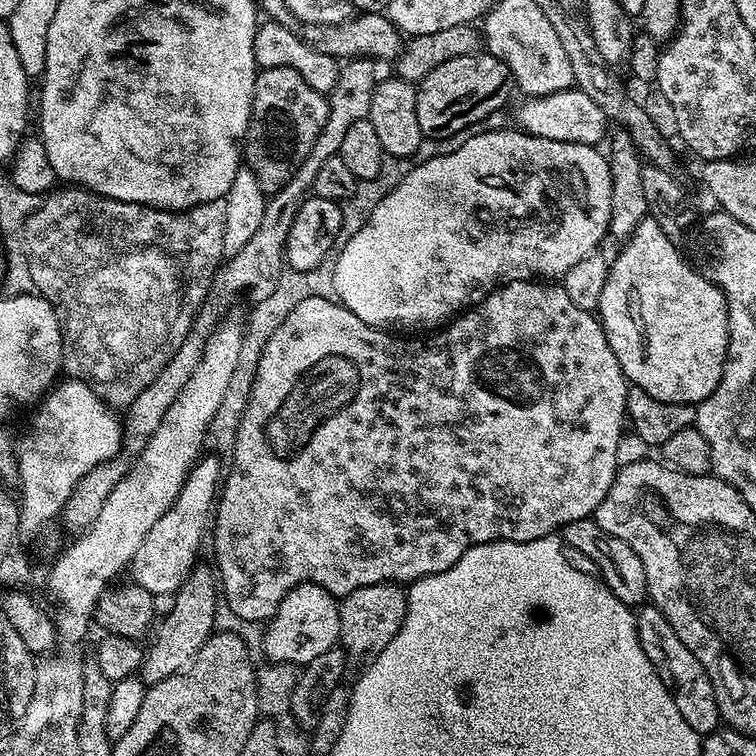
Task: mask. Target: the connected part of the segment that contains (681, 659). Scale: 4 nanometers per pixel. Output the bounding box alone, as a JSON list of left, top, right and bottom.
[634,602,722,734]

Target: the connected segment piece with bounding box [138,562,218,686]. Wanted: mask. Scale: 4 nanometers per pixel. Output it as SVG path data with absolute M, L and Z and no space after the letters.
M204 562L197 563L192 570L192 574L178 592L175 593L176 605L172 608L170 620L172 630L168 638L151 649L147 649L144 661L140 663L138 673L139 679L145 685L151 686L162 682L181 671L181 668L193 650L194 644L198 640L198 632L202 623L208 624L216 618L216 596L218 600L218 580L215 575L208 573L208 568Z

